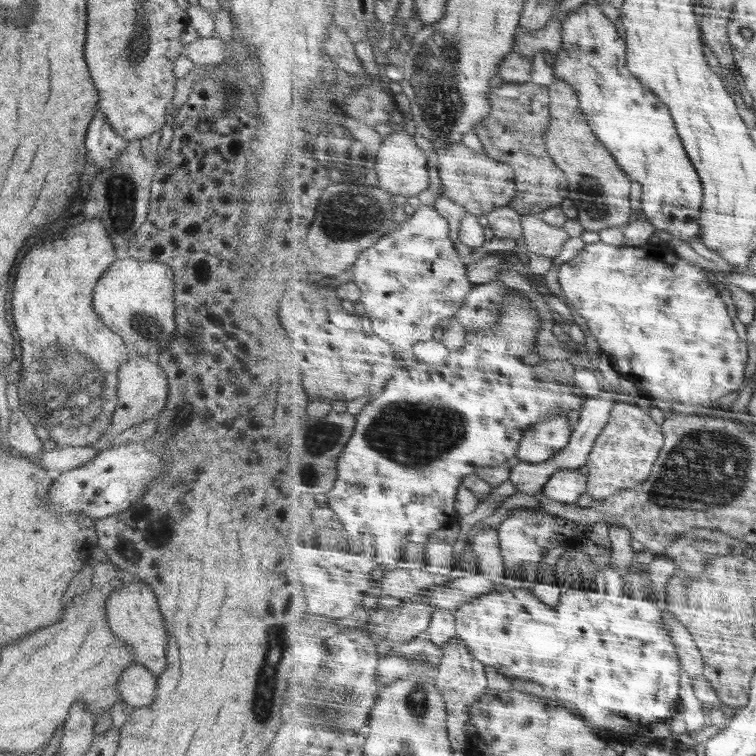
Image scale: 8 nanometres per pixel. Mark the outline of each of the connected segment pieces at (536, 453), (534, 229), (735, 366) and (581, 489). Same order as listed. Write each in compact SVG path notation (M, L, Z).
M556 413L549 421L538 423L527 432L517 456L529 463L554 459L571 443L574 432L570 420Z
M539 215L523 217L524 239L528 249L536 254L555 258L562 252L564 244L570 240L571 234L564 228L549 222Z
M601 240L587 245L580 251L578 256L562 264L559 276L563 291L575 306L575 309L587 321L590 331L596 336L597 342L600 344L600 348L608 354L611 363L612 360L620 360L620 362L614 362L612 366L616 366L616 370L622 372L627 378L630 378L630 374L632 374L634 381L641 391L648 391L655 399L688 404L689 407L710 407L715 406L716 401L720 400L720 398L724 398L724 396L728 396L732 392L740 391L745 386L746 364L750 362L750 350L748 350L750 342L748 340L744 341L738 336L738 332L734 328L734 320L732 320L732 316L728 312L726 300L722 298L720 290L716 288L716 282L710 280L708 271L700 265L695 265L688 260L682 259L666 243L653 244L649 242L649 244L643 247L633 247L628 244L620 247L613 244L606 244Z
M564 469L555 474L543 490L552 500L576 504L589 490L589 475L582 474L578 469Z

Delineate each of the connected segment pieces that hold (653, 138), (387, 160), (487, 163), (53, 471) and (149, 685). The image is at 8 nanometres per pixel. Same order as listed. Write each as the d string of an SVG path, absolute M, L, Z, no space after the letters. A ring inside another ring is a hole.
M584 3L564 20L562 35L562 52L555 56L557 78L567 81L579 90L581 108L587 113L587 119L595 129L596 136L611 149L616 161L620 162L630 178L643 187L643 215L658 229L665 230L674 237L686 242L701 240L703 225L700 224L700 219L705 201L702 177L684 146L671 108L632 72L628 64L627 40L620 36L618 26L604 14L600 5Z
M397 128L395 133L386 137L383 147L379 151L377 170L380 175L380 186L392 194L405 194L408 197L418 196L426 192L430 186L430 172L428 170L428 156L418 146L414 135L405 131L405 128Z
M463 142L438 150L440 174L445 196L465 206L468 213L487 215L497 208L507 207L518 194L516 170L511 165L496 161L486 152L478 153Z
M64 446L43 451L38 457L38 465L45 468L52 477L58 477L59 473L66 472L70 468L84 466L97 454L94 447Z
M128 666L122 671L119 680L117 691L129 709L148 706L155 699L157 677L154 678L145 666Z

